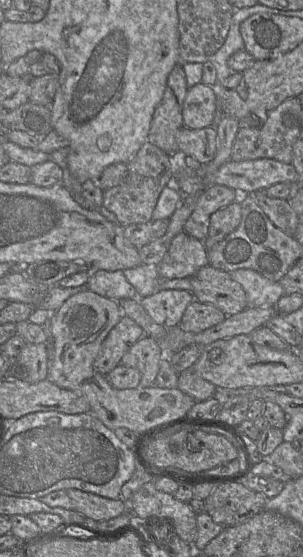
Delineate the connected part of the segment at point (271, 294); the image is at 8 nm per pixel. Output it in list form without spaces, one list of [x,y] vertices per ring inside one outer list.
[[[239,269],[230,272],[231,278],[239,283],[253,307],[276,307],[285,294],[279,282],[269,280],[251,269]]]

